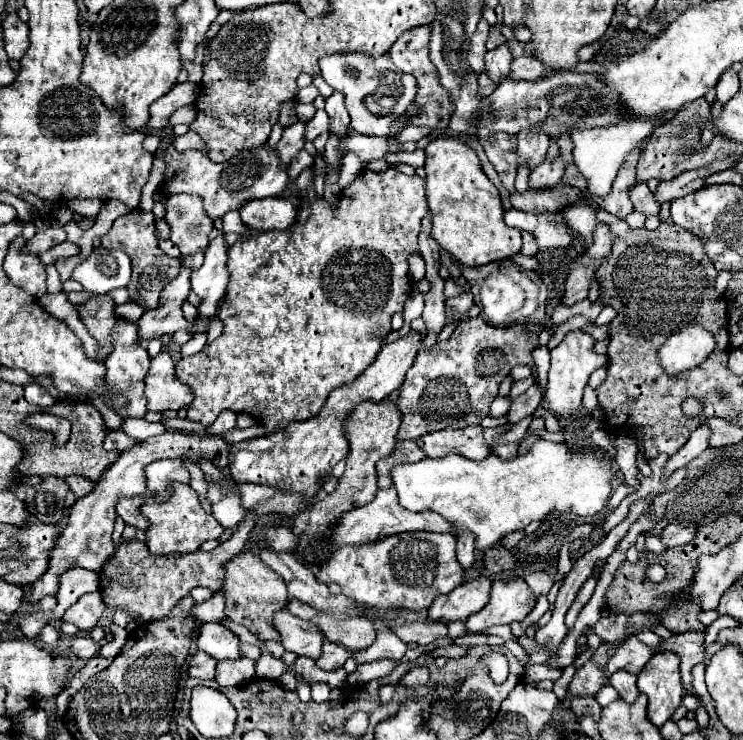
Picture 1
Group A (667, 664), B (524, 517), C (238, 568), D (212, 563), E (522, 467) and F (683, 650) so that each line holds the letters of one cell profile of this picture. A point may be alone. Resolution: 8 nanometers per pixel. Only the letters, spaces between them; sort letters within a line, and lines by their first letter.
A
B E
C
D
F

